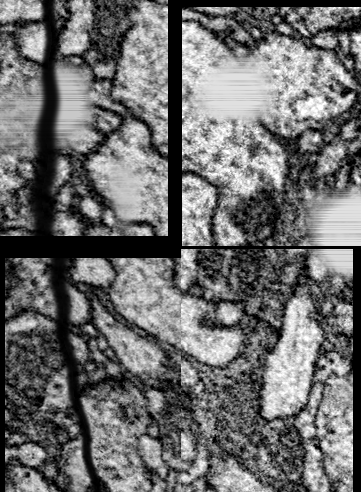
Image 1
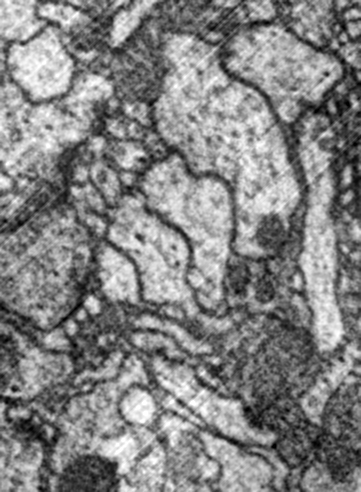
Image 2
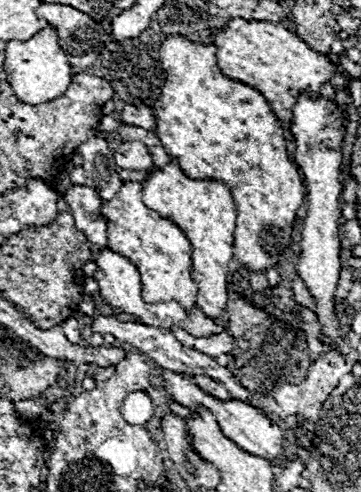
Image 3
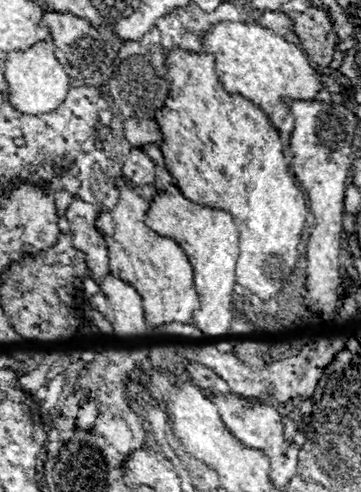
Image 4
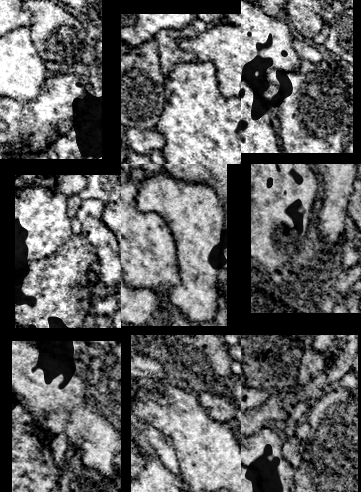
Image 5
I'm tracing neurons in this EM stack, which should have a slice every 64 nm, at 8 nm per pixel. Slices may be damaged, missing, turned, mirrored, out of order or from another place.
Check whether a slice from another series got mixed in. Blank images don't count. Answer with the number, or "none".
none

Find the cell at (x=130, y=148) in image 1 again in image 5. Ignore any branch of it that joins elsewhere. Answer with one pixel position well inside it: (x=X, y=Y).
(x=193, y=212)

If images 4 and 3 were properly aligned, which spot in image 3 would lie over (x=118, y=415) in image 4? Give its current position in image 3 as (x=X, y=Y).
(x=120, y=436)

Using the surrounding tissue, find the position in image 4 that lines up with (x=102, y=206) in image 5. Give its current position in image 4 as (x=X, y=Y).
(x=89, y=208)

